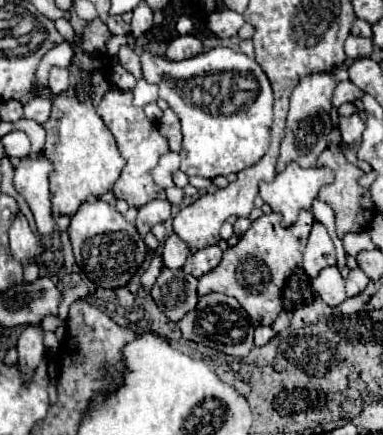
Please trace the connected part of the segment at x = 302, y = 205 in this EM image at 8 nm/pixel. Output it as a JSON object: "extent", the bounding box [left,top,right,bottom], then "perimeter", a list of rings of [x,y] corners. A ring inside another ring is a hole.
{"extent":[260,163,334,225],"perimeter":[[[288,163],[272,183],[260,183],[260,197],[282,215],[282,225],[294,225],[302,209],[310,211],[312,201],[318,197],[322,185],[334,181],[334,173],[328,167],[302,169],[296,163]]]}

